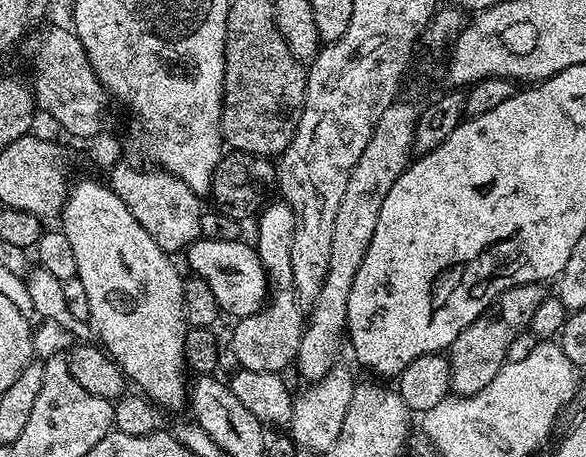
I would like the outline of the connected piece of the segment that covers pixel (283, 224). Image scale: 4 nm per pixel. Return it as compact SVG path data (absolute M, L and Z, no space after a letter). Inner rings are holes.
M281 200L269 203L257 215L258 242L256 249L260 256L260 264L266 269L268 297L262 307L252 316L241 319L230 338L230 346L234 349L234 358L244 370L262 373L279 373L285 366L295 361L300 348L304 329L304 312L294 296L292 280L292 236L294 235L294 217L289 206Z

